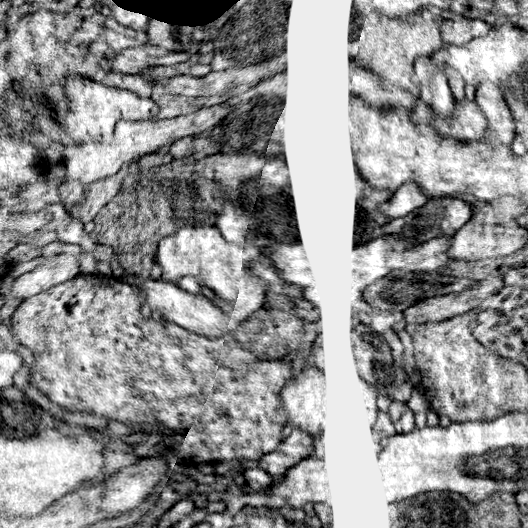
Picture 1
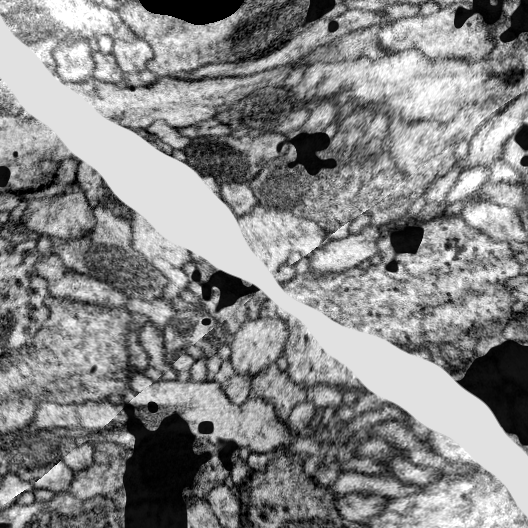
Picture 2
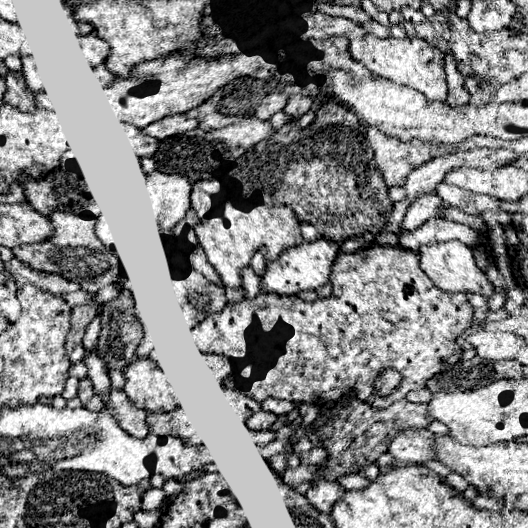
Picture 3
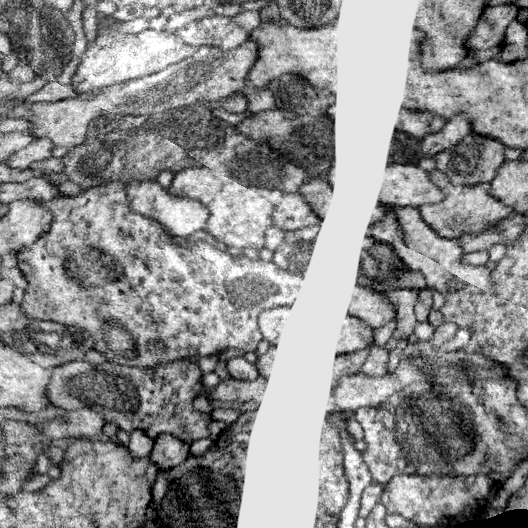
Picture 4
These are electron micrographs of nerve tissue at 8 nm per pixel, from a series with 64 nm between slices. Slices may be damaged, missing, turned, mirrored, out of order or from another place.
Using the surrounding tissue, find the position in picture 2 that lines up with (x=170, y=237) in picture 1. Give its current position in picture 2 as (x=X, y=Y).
(x=302, y=219)

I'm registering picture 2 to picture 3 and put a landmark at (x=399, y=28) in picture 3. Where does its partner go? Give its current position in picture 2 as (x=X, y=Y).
(x=439, y=1)

